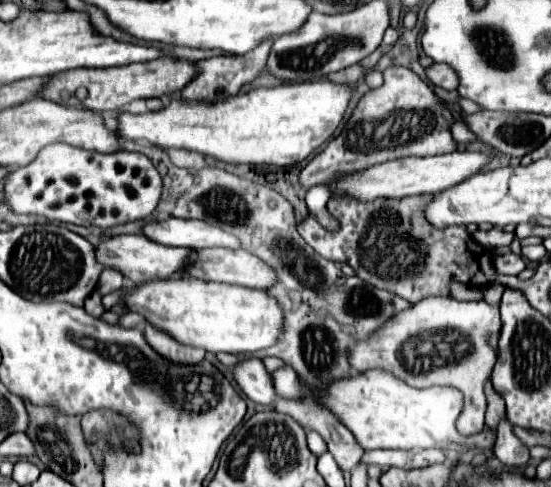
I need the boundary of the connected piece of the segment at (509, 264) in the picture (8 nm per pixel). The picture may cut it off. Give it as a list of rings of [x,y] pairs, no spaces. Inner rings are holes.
[[[505,254],[505,256],[493,258],[493,268],[497,270],[497,274],[517,276],[519,272],[525,270],[525,262],[523,262],[523,258],[517,256],[517,254]]]

